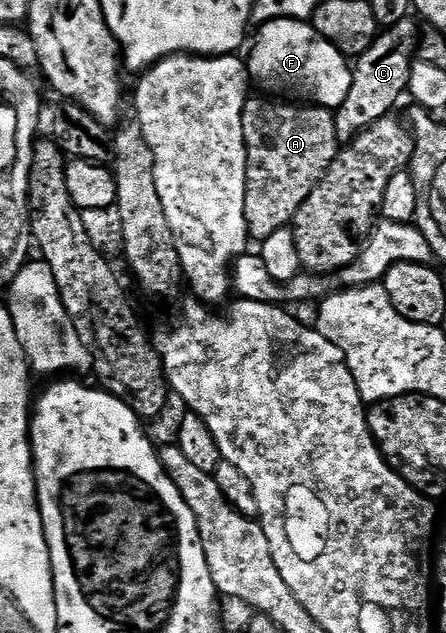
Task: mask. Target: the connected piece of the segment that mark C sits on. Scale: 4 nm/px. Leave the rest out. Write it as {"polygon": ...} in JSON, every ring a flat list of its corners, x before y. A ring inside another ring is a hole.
{"polygon":[[417,20,401,21,390,29,382,29,372,47,368,47,368,51,356,58,352,65,352,91,348,91,348,99,344,99,344,103,334,113,339,142,349,143,370,128,372,123,376,123,382,117,391,116,393,109,390,108,401,99,402,93,404,97,409,90,410,66,416,60,419,36,420,25]]}

